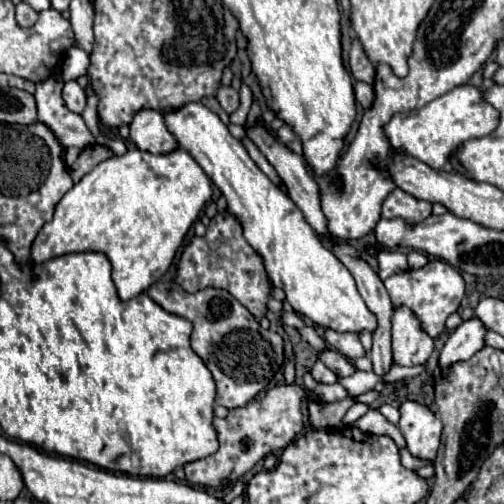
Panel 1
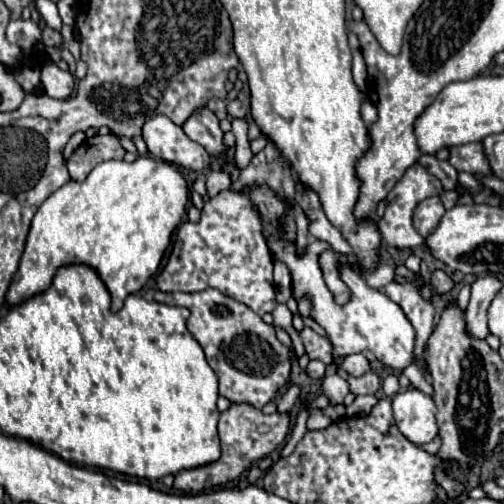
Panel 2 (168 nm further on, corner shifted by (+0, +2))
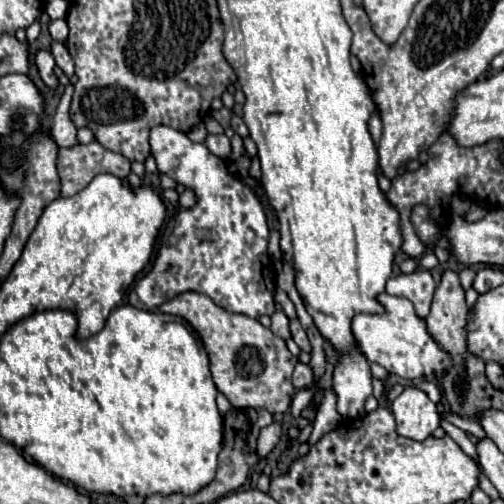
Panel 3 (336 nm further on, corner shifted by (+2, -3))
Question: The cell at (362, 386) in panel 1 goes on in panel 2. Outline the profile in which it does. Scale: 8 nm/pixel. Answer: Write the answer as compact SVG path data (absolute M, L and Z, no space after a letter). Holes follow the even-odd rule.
M326 375L324 379L322 379L322 385L320 385L320 389L322 389L322 395L326 395L328 397L328 401L330 401L330 405L342 405L342 401L344 401L344 397L348 395L348 381L346 379L342 379L340 375Z

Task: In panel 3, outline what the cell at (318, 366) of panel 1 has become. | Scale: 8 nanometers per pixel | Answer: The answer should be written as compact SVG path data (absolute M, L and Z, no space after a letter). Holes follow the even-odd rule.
M302 362L296 364L296 370L294 370L294 376L292 376L292 384L296 390L300 388L308 388L314 384L314 370Z

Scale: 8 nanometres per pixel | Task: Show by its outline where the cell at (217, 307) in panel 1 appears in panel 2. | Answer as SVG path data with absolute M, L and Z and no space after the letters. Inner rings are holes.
M204 289L196 293L162 293L156 291L158 303L190 309L188 329L202 345L208 365L214 369L220 381L220 395L232 403L250 403L262 409L270 403L278 391L290 379L290 355L288 349L276 339L276 329L266 325L252 309L234 301L232 297Z

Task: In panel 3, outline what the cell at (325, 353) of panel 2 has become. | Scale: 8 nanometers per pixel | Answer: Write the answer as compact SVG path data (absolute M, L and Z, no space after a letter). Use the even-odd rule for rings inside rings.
M292 320L290 322L290 330L292 330L292 338L294 338L294 342L302 348L302 352L312 352L312 346L310 346L310 340L308 340L308 336L306 336L306 330L302 328L302 324L298 322L298 320Z

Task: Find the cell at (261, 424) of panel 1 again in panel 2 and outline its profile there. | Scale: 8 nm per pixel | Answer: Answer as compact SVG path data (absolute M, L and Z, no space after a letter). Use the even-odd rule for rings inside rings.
M232 403L226 411L220 413L220 421L218 421L222 457L216 463L196 467L196 469L188 469L188 471L180 471L174 477L172 487L178 489L178 491L184 491L184 493L198 495L198 493L212 491L214 487L220 487L228 481L238 479L246 469L250 469L252 463L270 455L284 441L284 437L288 435L288 427L290 427L288 413L284 413L284 415L280 415L280 413L262 415L262 411L248 407L248 403Z

